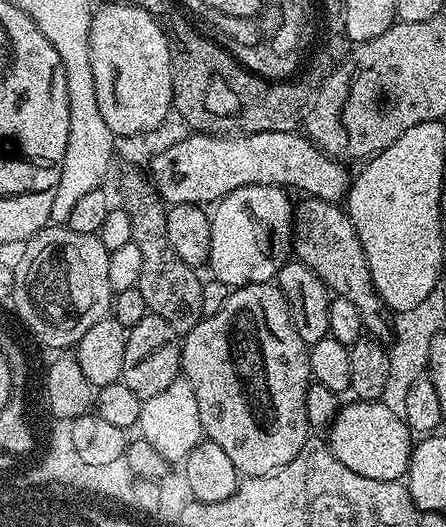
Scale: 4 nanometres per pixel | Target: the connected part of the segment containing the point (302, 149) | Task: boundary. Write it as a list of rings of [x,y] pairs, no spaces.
[[[263,131],[244,135],[191,133],[182,136],[162,153],[152,154],[151,180],[166,206],[208,206],[235,191],[240,185],[280,185],[290,190],[302,189],[310,198],[341,203],[346,200],[351,173],[336,157],[322,153],[308,136],[294,131]]]

